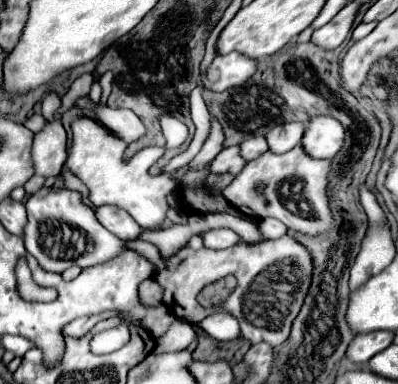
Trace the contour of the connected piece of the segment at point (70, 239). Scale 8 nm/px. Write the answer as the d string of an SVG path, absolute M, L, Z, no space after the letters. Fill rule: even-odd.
M43 187L25 203L29 223L25 227L25 247L45 271L63 273L71 265L91 267L103 263L123 251L123 241L103 231L91 207L87 207L77 191Z

